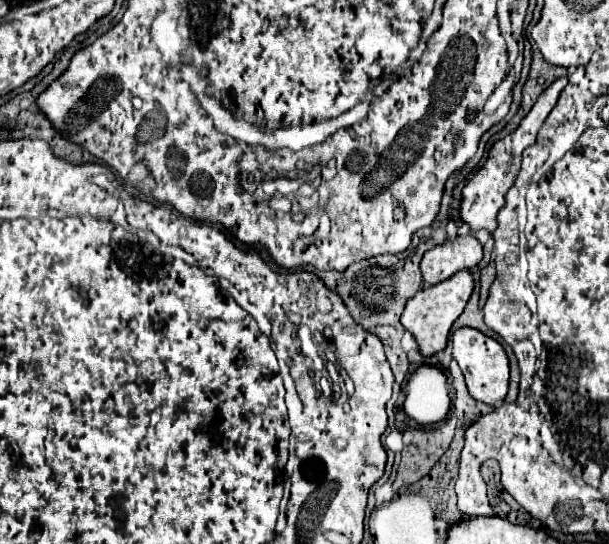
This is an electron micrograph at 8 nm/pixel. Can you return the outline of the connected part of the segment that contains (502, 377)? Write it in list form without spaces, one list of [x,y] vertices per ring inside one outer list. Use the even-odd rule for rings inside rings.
[[[459,328],[453,332],[451,340],[453,340],[453,358],[465,376],[469,394],[475,400],[485,402],[489,406],[503,402],[507,396],[507,386],[509,386],[509,360],[503,346],[475,328]]]

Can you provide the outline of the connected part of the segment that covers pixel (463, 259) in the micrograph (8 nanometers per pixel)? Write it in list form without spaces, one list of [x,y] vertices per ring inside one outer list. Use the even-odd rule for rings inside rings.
[[[457,236],[457,240],[447,240],[441,246],[425,252],[421,260],[423,282],[433,286],[439,284],[461,270],[477,266],[483,258],[483,246],[475,236]]]

